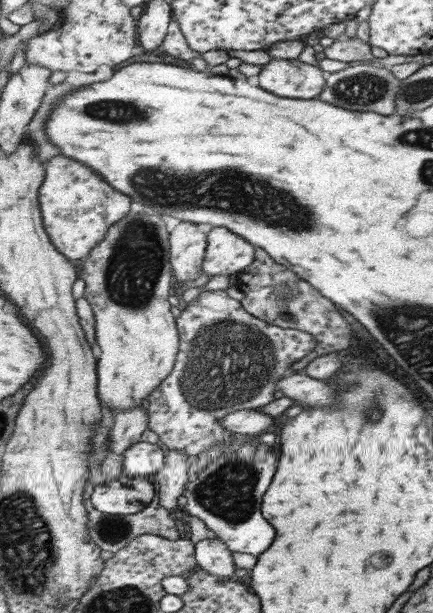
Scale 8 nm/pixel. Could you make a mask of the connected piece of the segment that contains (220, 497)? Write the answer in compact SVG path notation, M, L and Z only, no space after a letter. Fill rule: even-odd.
M247 443L235 453L235 460L222 463L222 467L213 467L219 470L221 476L213 476L211 482L203 482L197 484L192 480L187 485L184 496L186 497L186 505L182 512L199 518L205 523L207 529L213 531L217 538L225 542L225 545L232 552L243 552L246 554L263 554L277 536L277 530L273 528L271 522L267 522L261 514L261 504L263 504L263 496L269 490L271 482L273 482L273 474L279 470L279 452L273 452L270 446L264 443Z

